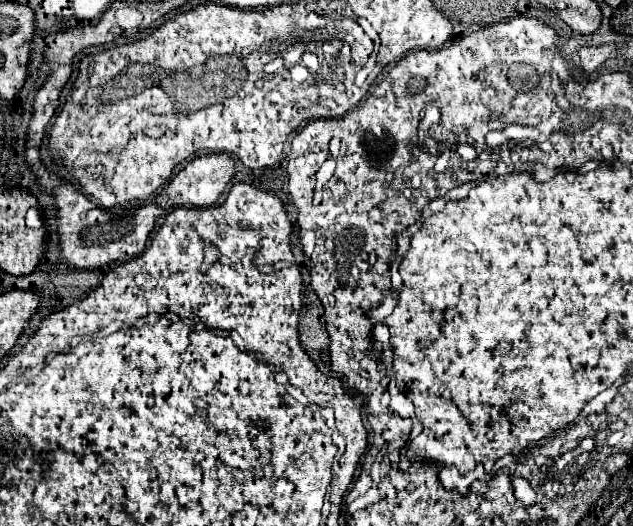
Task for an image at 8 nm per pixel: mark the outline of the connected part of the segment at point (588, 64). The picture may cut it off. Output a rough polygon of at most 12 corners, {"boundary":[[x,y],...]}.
{"boundary":[[614,45],[582,47],[584,71],[594,71],[612,57]]}

